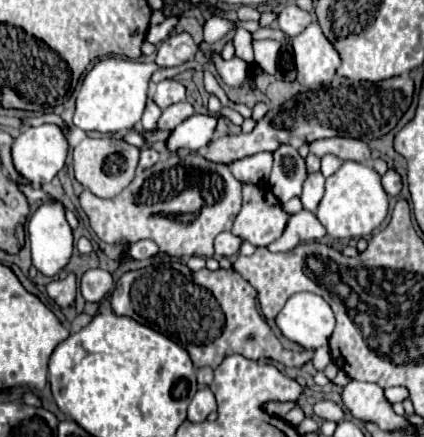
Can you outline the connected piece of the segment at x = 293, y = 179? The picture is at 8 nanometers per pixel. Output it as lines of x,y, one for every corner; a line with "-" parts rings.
283,145
273,153
273,171
269,177
269,185
273,195
285,203
291,197
301,195
301,185
307,177
305,159
297,153
295,147

